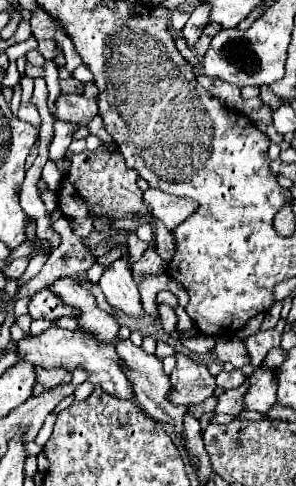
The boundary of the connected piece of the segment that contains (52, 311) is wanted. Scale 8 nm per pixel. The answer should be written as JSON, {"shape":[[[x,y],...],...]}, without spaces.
{"shape":[[[41,290],[37,292],[31,302],[29,302],[29,316],[33,320],[37,318],[47,318],[47,320],[57,320],[57,318],[63,318],[63,316],[69,316],[69,318],[77,318],[77,310],[73,312],[73,308],[69,304],[65,304],[59,296],[55,298],[53,292],[49,290]]]}

